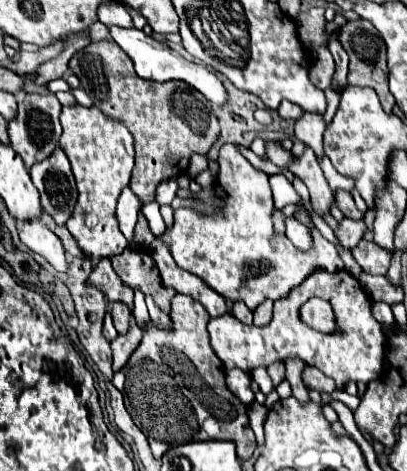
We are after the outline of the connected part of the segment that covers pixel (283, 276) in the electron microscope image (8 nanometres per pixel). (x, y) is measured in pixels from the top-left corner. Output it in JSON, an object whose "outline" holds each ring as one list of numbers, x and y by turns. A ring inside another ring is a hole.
{"outline":[[223,144,219,150,219,176,217,192,225,200,221,216,201,216,189,208,175,210,175,224,161,236,177,266,199,276,207,286,231,300,243,300,251,310,265,298,277,300,287,296,291,288,301,284,315,268,329,272,343,270,343,262,331,242,327,242,308,218,297,208,295,217,311,232,315,246,309,252,297,250,287,236,275,234,271,212,273,196,269,188,269,176,257,170,233,144]]}

